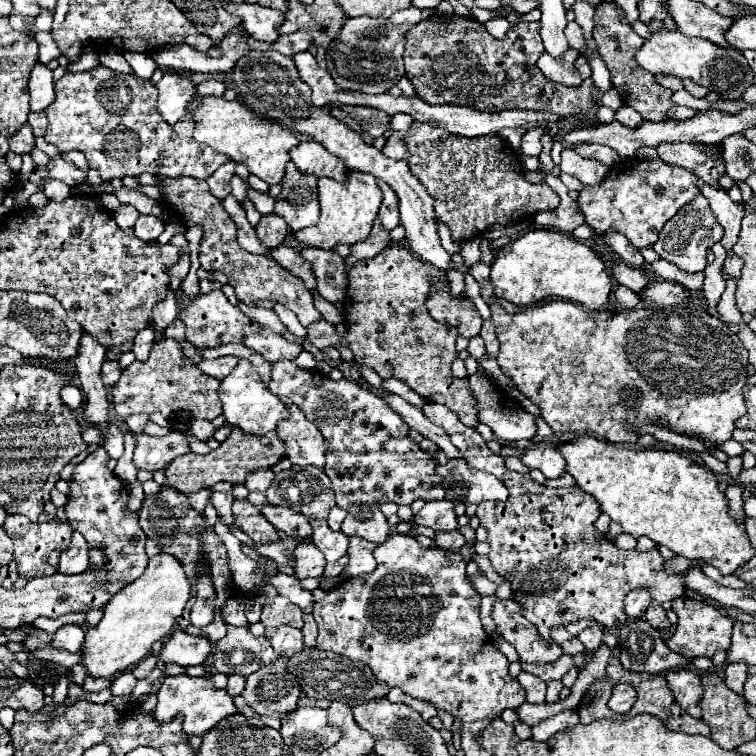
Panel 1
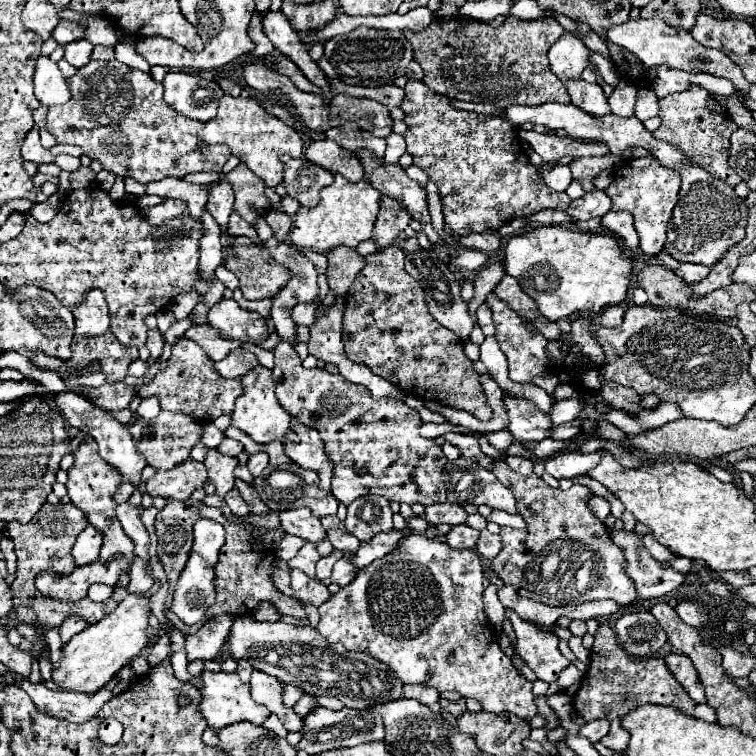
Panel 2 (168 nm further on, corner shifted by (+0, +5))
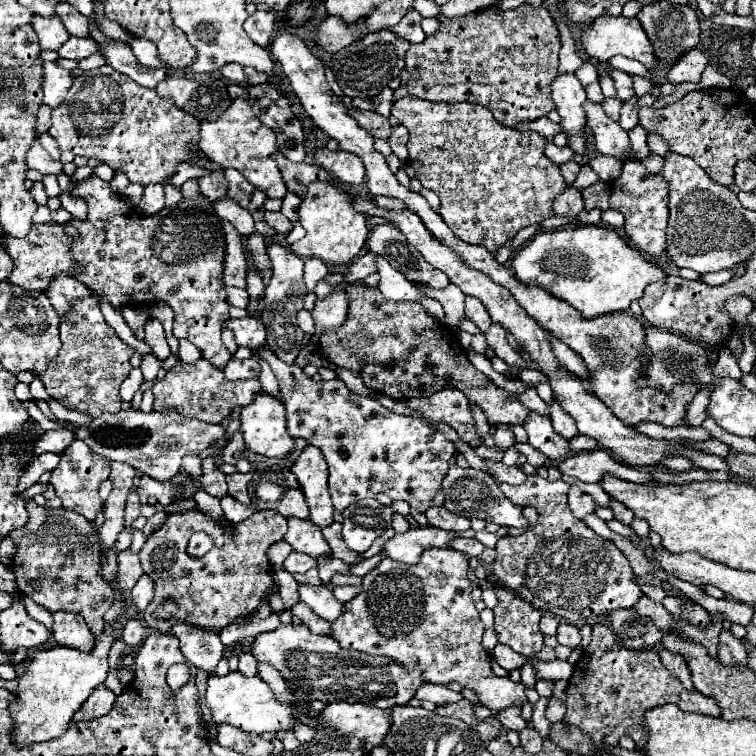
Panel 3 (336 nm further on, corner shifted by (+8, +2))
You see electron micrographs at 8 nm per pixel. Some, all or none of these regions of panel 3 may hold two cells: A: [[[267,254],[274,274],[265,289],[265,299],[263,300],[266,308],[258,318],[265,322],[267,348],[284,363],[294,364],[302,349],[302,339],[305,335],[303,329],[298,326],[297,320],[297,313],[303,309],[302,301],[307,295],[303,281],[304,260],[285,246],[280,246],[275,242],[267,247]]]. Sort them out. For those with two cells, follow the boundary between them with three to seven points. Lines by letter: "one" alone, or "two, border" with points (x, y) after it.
A: one

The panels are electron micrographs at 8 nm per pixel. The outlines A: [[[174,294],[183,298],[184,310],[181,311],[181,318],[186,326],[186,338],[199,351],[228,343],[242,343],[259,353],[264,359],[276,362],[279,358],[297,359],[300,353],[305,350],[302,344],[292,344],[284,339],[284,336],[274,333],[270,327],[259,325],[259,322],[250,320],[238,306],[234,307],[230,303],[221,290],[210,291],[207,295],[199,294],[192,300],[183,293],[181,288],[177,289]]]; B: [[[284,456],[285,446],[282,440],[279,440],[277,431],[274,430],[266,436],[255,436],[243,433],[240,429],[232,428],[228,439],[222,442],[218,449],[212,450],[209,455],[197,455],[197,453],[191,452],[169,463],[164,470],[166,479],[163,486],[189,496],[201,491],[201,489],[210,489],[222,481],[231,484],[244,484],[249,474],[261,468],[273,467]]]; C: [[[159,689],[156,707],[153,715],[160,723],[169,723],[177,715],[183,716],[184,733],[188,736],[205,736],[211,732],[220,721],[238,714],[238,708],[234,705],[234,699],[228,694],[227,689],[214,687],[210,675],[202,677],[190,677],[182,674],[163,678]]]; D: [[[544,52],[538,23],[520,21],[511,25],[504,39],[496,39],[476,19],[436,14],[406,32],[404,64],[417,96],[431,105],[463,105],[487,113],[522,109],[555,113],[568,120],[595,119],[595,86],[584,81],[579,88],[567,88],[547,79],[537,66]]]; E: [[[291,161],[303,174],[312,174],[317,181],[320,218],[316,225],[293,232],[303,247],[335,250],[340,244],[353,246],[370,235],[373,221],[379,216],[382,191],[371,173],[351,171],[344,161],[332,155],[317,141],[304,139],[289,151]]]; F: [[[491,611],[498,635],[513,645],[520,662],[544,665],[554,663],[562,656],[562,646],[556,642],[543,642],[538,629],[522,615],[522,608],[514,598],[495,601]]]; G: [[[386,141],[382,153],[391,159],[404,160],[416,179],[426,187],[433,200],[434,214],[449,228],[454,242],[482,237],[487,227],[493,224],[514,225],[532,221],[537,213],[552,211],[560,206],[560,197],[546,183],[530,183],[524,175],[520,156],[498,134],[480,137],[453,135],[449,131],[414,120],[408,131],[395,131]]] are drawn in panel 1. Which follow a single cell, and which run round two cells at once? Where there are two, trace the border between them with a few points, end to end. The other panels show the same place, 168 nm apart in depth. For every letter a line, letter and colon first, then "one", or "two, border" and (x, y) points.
A: one
B: one
C: one
D: one
E: two, border (349, 170), (344, 180), (335, 180), (328, 176), (318, 178)
F: one
G: one

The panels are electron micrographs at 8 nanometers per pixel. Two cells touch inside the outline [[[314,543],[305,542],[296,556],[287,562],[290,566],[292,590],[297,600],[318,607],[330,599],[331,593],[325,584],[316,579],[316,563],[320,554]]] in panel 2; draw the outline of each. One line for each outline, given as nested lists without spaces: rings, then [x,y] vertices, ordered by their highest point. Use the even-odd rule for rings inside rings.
[[[305,542],[304,546],[298,550],[296,556],[287,562],[290,566],[290,570],[298,568],[299,571],[304,572],[309,578],[316,579],[316,563],[320,560],[320,554],[316,550],[314,543]]]
[[[298,568],[291,569],[290,579],[292,590],[296,594],[297,600],[301,603],[309,603],[318,607],[330,599],[331,593],[325,584],[315,578],[309,578]]]

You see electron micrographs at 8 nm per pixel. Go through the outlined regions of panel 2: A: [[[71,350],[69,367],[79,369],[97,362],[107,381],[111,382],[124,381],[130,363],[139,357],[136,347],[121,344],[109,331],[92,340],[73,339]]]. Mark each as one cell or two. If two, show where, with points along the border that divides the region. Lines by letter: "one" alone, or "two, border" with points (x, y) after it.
A: one

